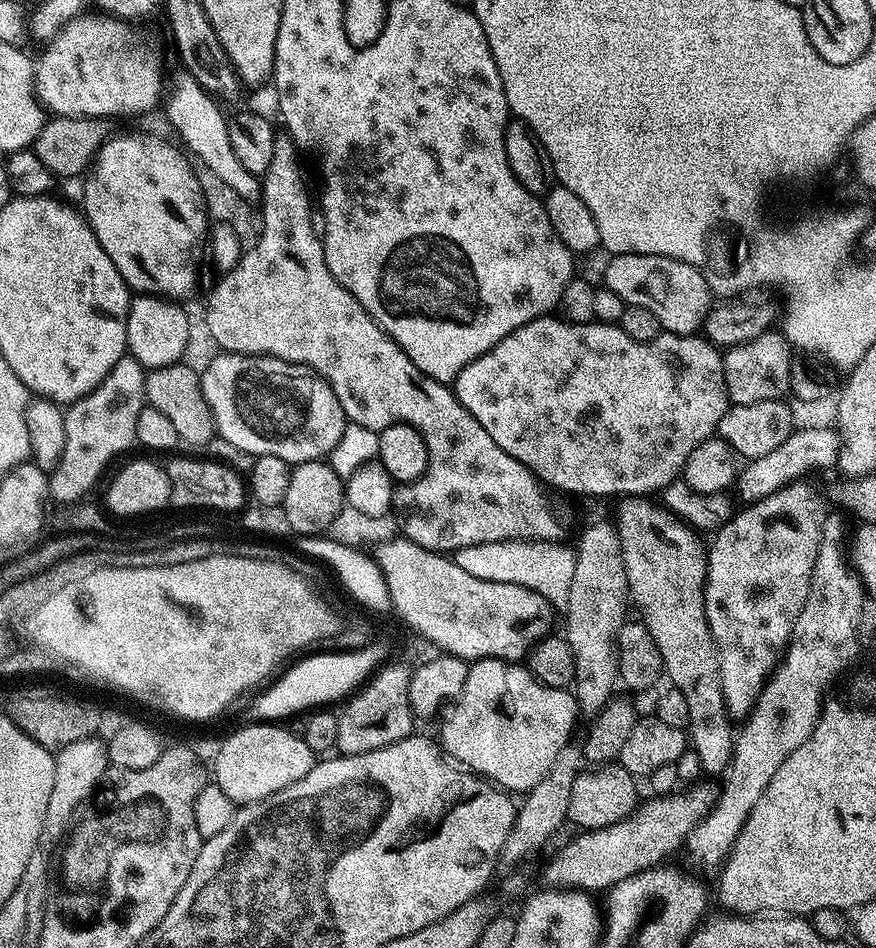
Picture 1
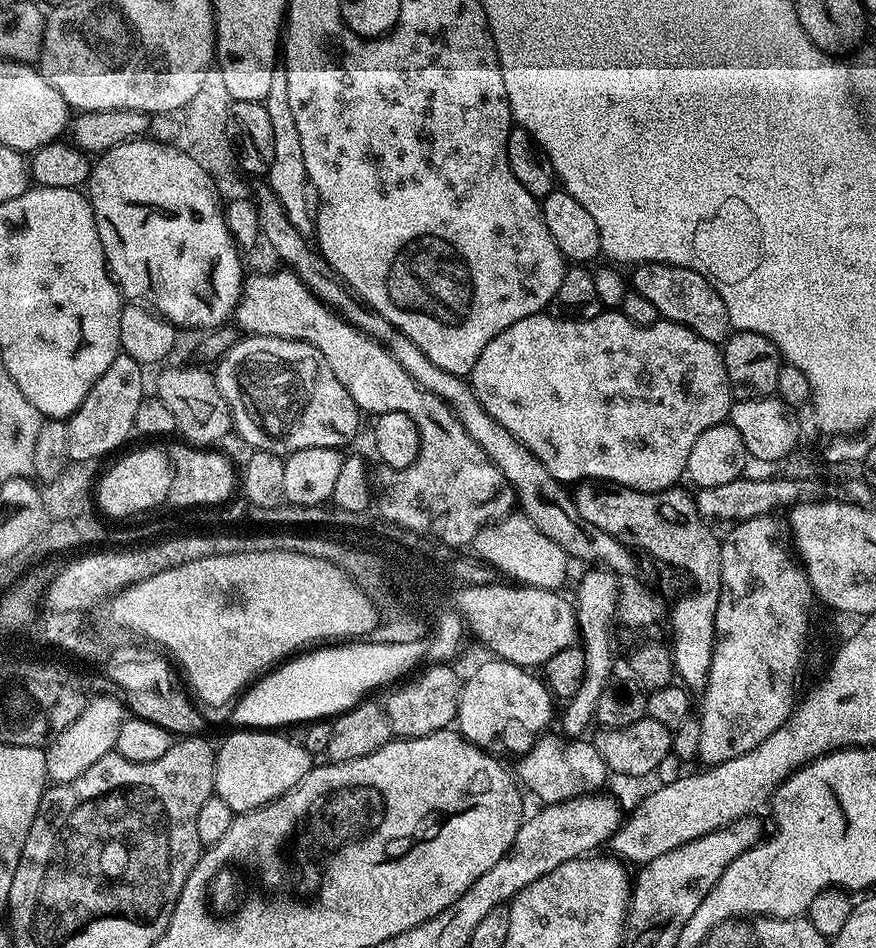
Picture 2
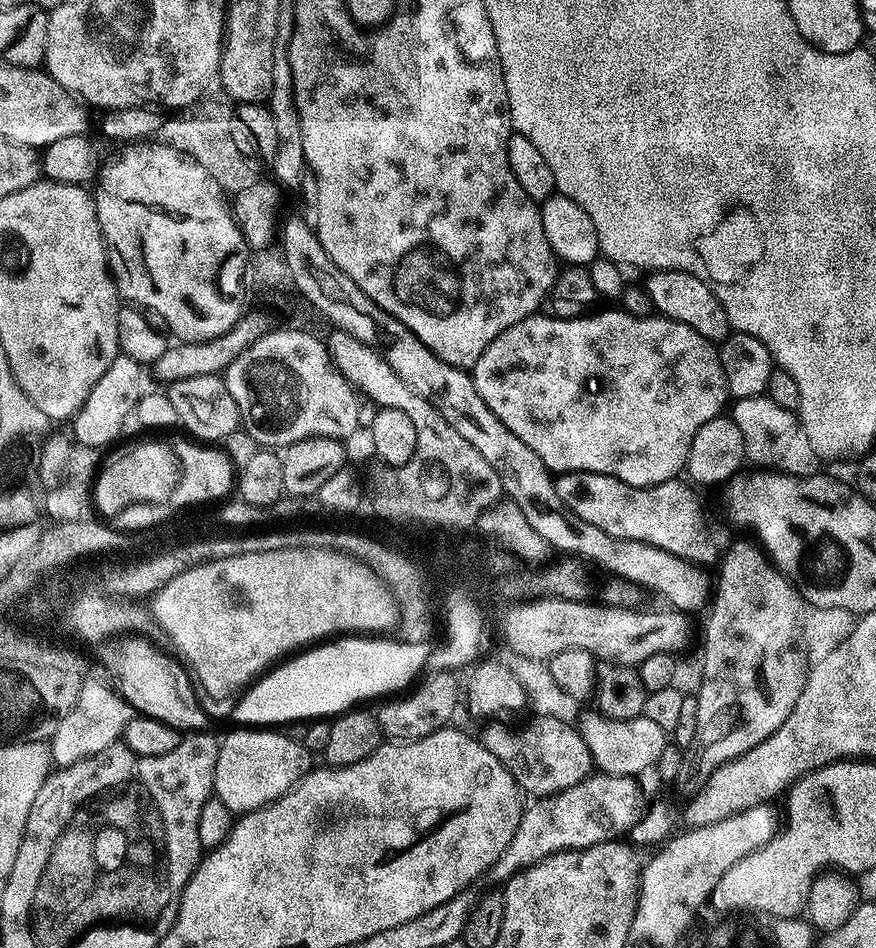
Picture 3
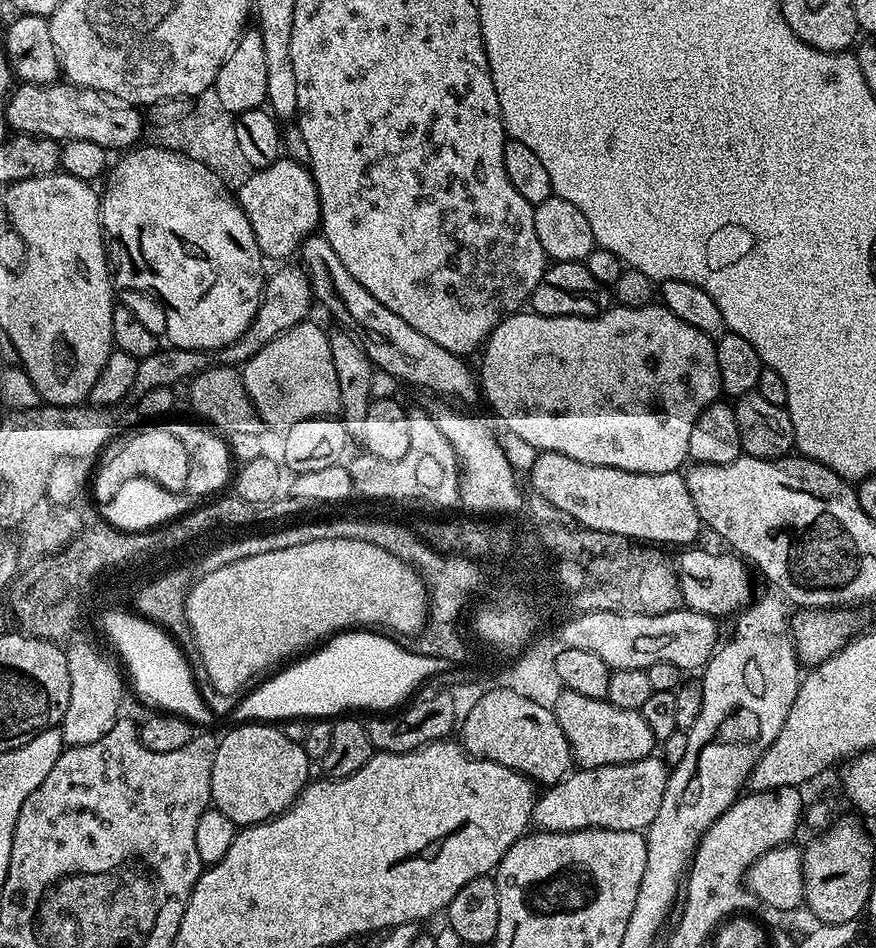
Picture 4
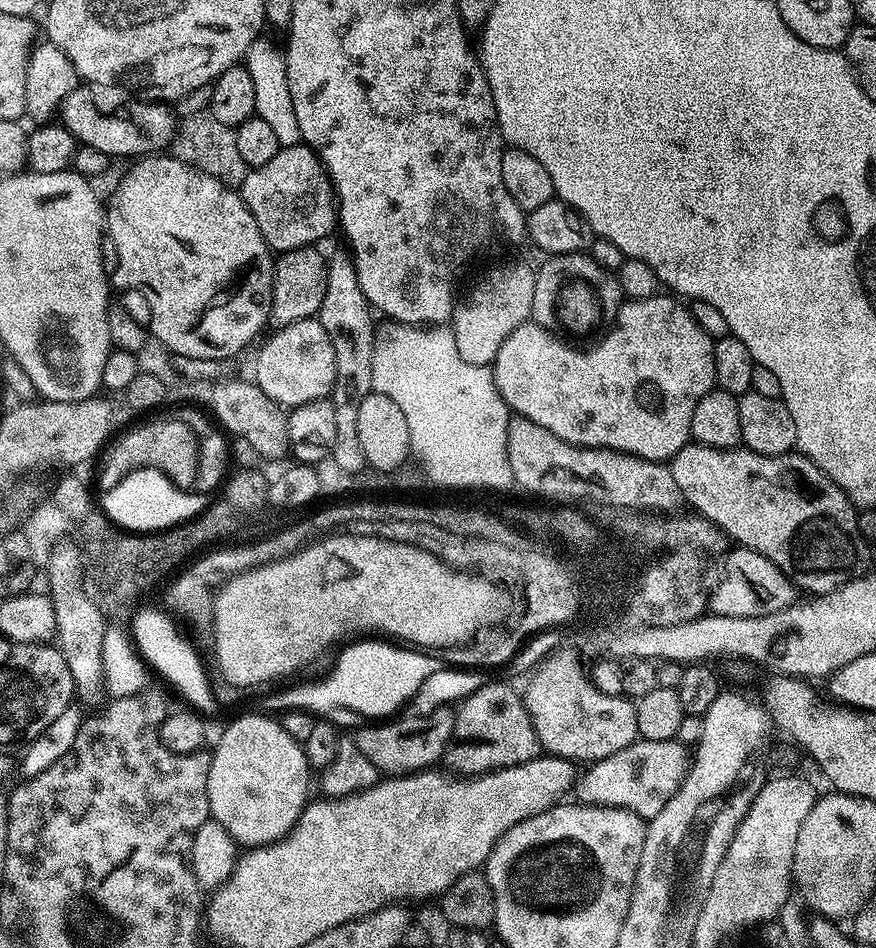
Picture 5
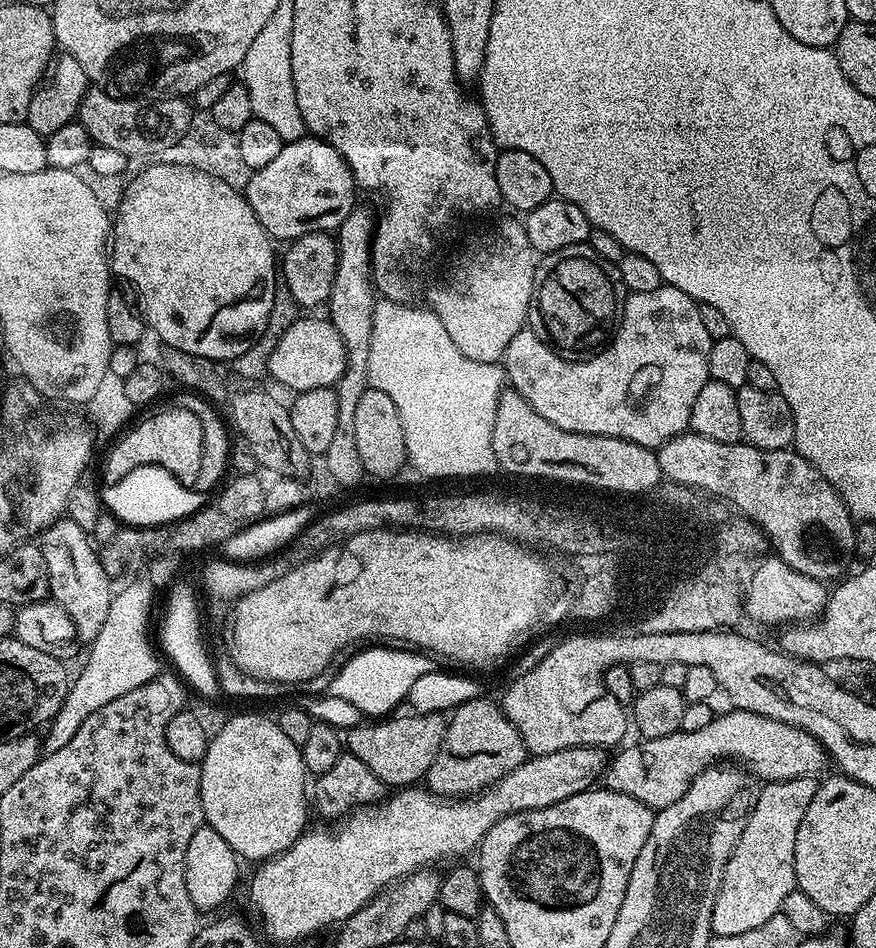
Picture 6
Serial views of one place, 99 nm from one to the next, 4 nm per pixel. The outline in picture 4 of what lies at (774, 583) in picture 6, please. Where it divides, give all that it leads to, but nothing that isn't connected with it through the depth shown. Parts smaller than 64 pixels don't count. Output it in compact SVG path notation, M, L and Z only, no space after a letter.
M685 547L681 551L684 553L677 558L676 562L674 561L683 607L692 612L701 612L717 618L728 615L731 617L747 608L754 599L754 593L752 593L753 573L750 571L749 565L741 557L729 554L727 551L724 551L725 553L707 552L706 549L700 547Z

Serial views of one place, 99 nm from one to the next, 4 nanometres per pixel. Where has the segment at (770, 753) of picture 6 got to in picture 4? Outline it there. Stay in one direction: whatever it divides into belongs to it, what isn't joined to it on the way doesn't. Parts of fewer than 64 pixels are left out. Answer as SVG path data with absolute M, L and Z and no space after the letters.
M656 754L638 762L580 768L537 795L536 809L532 811L535 827L546 832L577 832L587 828L646 830L658 815L658 806L662 806L669 771L669 765Z

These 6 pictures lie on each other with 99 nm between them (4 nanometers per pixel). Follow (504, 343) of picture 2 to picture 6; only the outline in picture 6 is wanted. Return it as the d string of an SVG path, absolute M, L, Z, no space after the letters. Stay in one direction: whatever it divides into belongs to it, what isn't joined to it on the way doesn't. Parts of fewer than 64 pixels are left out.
M661 283L658 290L649 290L647 294L631 293L631 295L623 301L622 311L618 317L618 327L615 329L610 343L603 350L589 355L592 356L589 360L580 360L584 358L572 359L576 361L563 360L563 358L560 357L563 355L561 355L555 347L549 346L543 335L537 334L537 336L535 336L534 333L528 331L529 330L521 330L518 334L514 334L510 346L506 346L506 350L504 351L502 367L511 391L522 394L522 398L526 398L526 402L529 406L538 414L542 414L542 418L546 418L546 422L554 422L554 426L558 426L562 430L573 432L574 434L622 438L626 442L634 442L638 446L651 448L653 450L661 448L670 438L689 431L688 423L690 422L690 414L694 410L694 401L697 400L698 393L702 391L702 386L706 386L710 379L708 374L708 359L710 358L710 346L713 341L710 333L706 331L706 325L702 323L700 305L696 303L694 298L690 298L690 294L686 294L682 290L678 290L674 286L670 286L666 283Z

